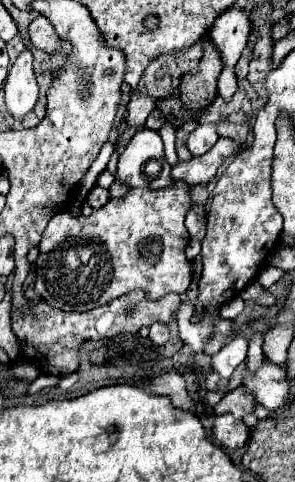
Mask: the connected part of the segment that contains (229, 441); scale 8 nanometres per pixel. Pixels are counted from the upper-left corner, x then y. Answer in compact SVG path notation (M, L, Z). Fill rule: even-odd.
M221 414L215 418L213 424L213 438L223 446L223 448L231 448L231 450L239 450L247 444L249 440L249 428L237 420L235 416L229 414Z

